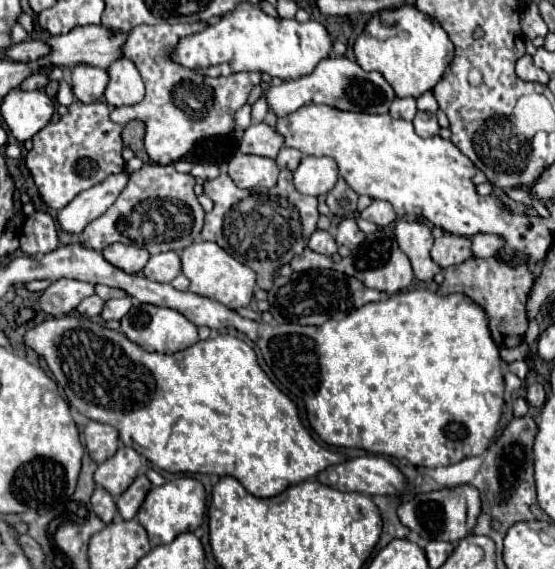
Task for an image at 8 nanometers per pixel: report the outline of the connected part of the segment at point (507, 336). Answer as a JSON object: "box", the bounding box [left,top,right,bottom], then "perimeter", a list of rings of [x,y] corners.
{"box":[438,258,534,348],"perimeter":[[[470,258],[458,266],[450,266],[444,270],[444,282],[438,288],[438,294],[448,296],[452,292],[462,292],[470,296],[476,304],[480,304],[490,320],[490,332],[494,342],[500,348],[518,346],[524,340],[524,332],[528,328],[526,320],[526,300],[532,290],[534,276],[526,262],[520,262],[518,266],[510,266],[506,262],[498,262],[496,258],[480,260]]]}

